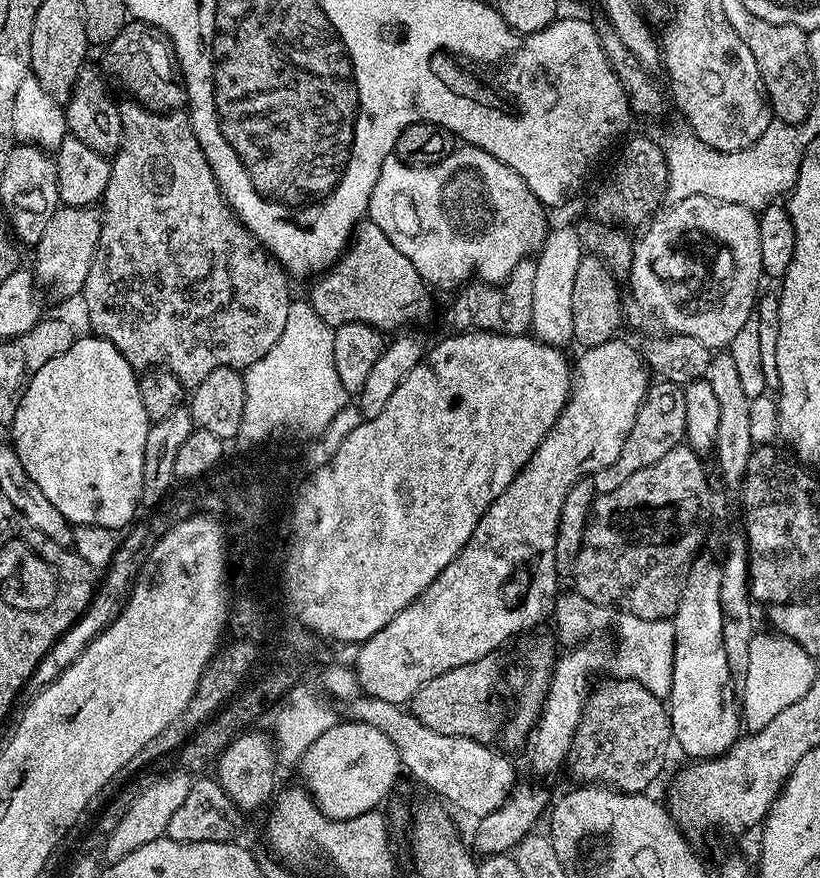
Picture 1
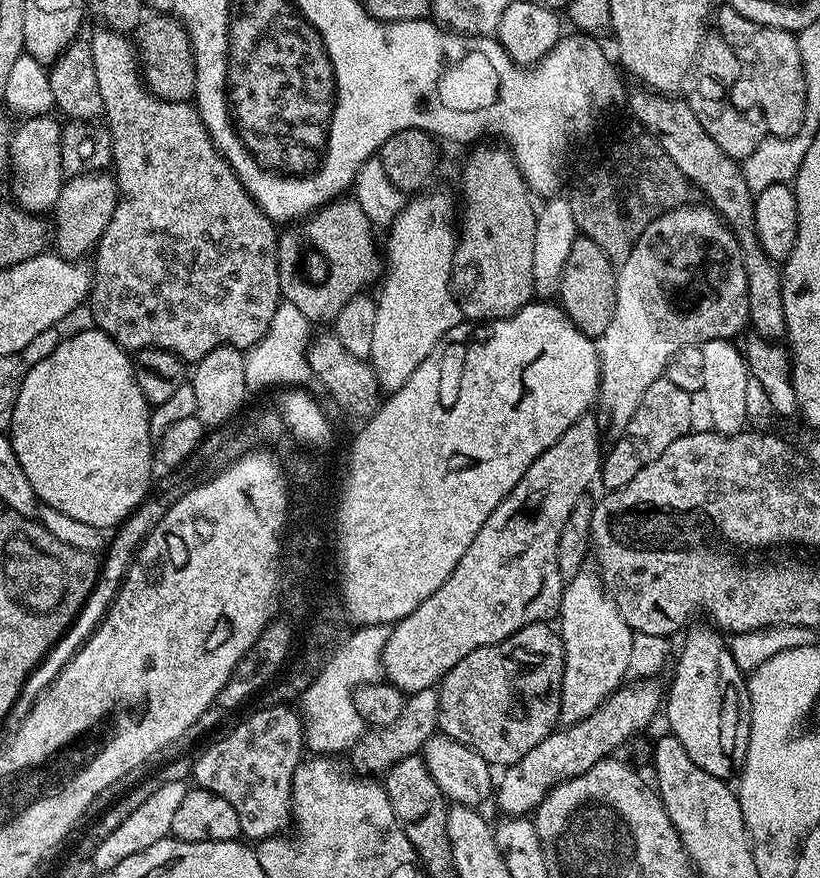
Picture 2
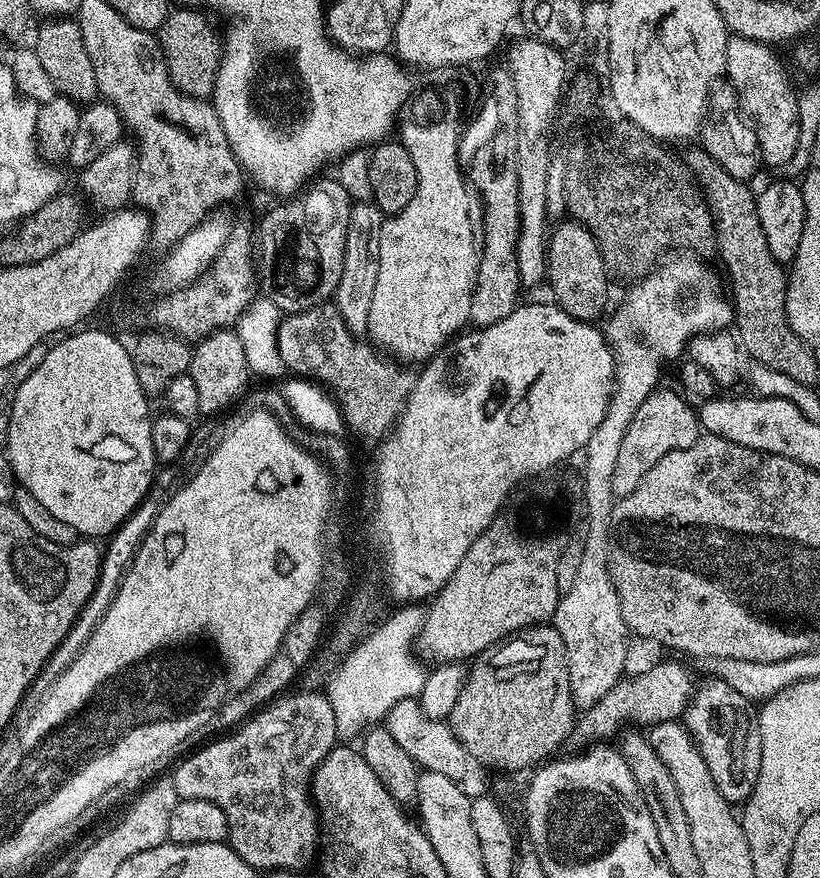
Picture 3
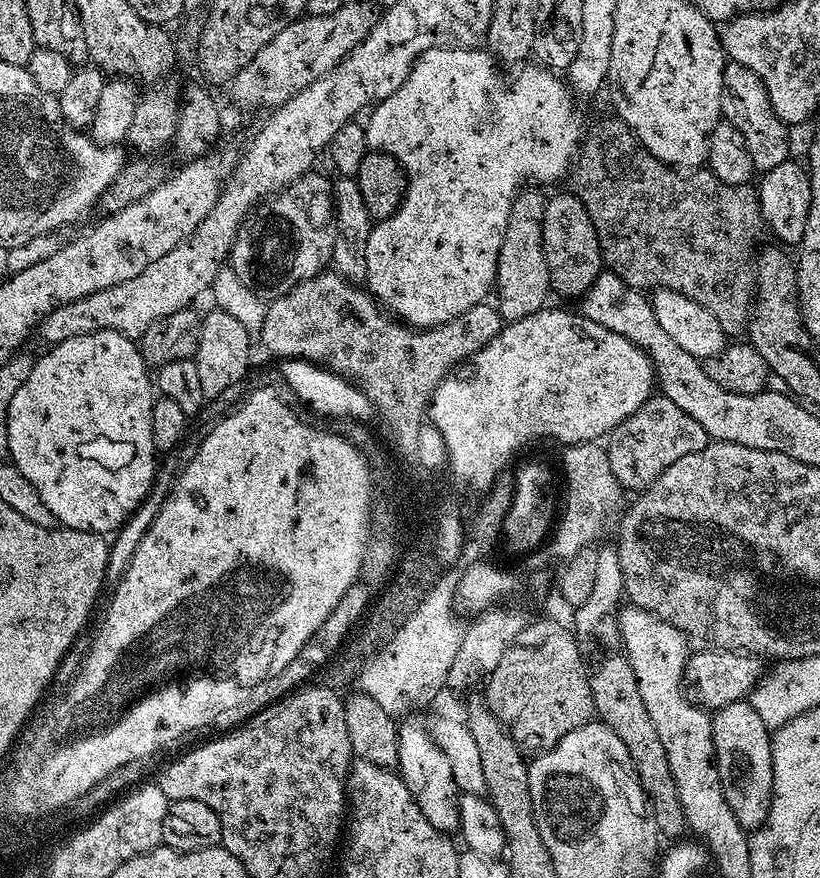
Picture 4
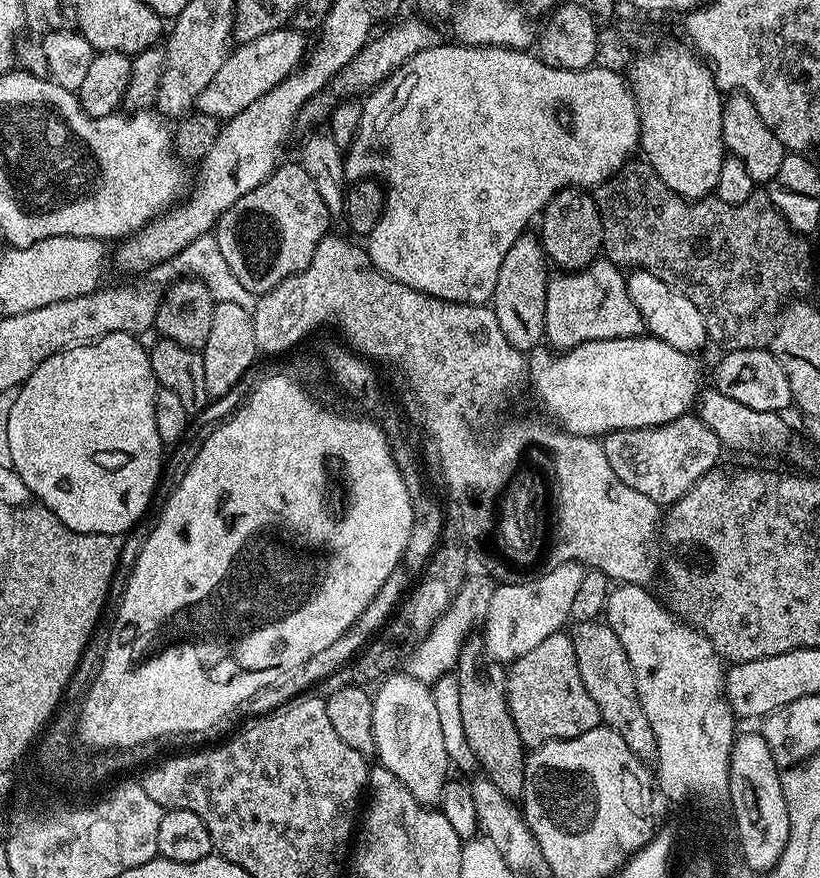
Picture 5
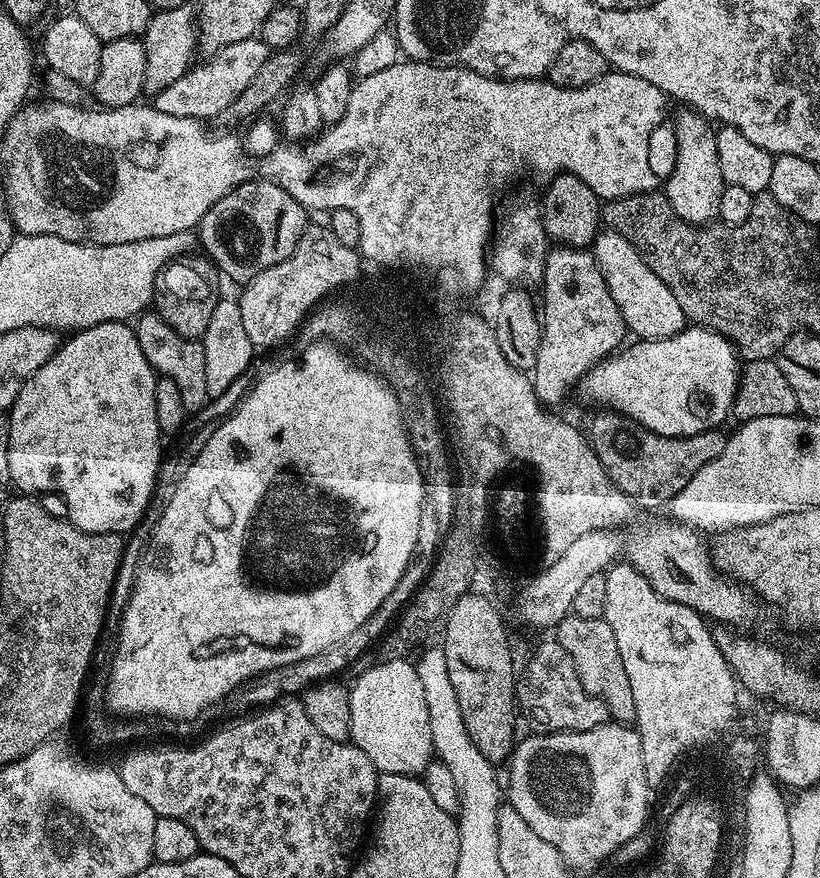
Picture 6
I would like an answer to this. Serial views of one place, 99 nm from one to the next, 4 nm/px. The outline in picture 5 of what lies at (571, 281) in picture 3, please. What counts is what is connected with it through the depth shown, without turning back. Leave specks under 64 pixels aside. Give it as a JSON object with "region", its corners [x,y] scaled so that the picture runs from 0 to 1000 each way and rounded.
{"region":[[[688,214],[678,219],[657,247],[657,255],[659,279],[663,281],[665,293],[677,304],[679,301],[679,306],[689,310],[707,310],[711,305],[720,304],[723,296],[733,290],[737,276],[734,253],[726,227],[716,218],[706,214]]]}

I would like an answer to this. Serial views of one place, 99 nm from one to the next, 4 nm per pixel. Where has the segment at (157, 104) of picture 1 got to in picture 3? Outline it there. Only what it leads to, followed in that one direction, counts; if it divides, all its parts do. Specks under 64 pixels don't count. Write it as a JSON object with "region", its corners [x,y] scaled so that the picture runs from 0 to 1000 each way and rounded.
{"region":[[[226,7],[226,9],[211,8],[205,19],[195,26],[193,33],[193,49],[195,62],[200,66],[200,74],[217,103],[222,103],[227,109],[254,112],[259,108],[259,99],[263,92],[263,81],[268,74],[271,63],[271,46],[266,40],[266,32],[254,24],[255,15],[243,9]]]}

